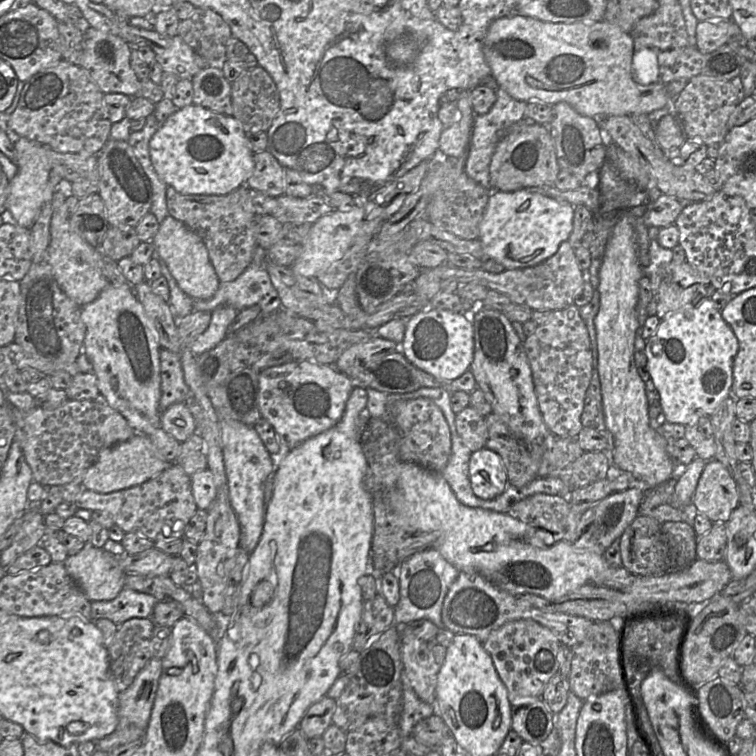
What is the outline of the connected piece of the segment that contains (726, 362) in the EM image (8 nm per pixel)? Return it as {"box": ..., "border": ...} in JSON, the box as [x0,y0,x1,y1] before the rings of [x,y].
{"box":[646,298,738,425],"border":[[[711,298],[697,307],[684,307],[661,320],[656,333],[646,342],[646,357],[667,422],[688,425],[701,416],[712,416],[731,394],[733,364],[738,349],[736,335]]]}

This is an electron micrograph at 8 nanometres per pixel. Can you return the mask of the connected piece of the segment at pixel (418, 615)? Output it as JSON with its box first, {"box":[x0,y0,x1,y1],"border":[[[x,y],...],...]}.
{"box":[394,549,459,630],"border":[[[436,549],[417,552],[400,562],[397,567],[400,599],[394,607],[394,624],[398,630],[410,622],[428,619],[439,629],[445,628],[441,619],[443,601],[459,571],[445,560]]]}

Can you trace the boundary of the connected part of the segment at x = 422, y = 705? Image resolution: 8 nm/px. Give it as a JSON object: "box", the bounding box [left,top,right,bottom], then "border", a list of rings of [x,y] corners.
{"box":[398,672,435,737],"border":[[[402,672],[402,700],[403,708],[398,726],[403,737],[412,735],[413,728],[422,719],[435,713],[435,702],[430,704],[421,700],[413,690],[407,675]]]}

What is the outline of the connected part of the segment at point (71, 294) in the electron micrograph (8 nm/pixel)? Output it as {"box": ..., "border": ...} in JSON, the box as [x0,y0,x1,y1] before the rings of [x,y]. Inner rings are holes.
{"box":[46,192,109,307],"border":[[[55,192],[53,194],[50,242],[46,261],[51,266],[54,277],[62,291],[77,305],[83,307],[94,301],[109,283],[99,269],[98,250],[73,231],[70,218],[64,207],[65,199],[64,193]]]}

